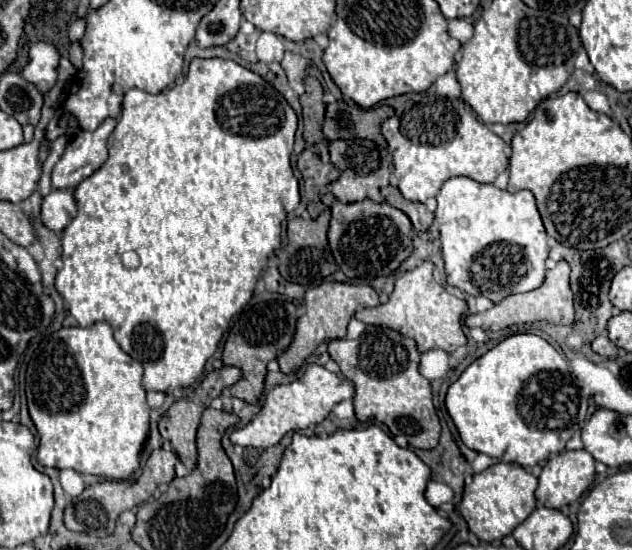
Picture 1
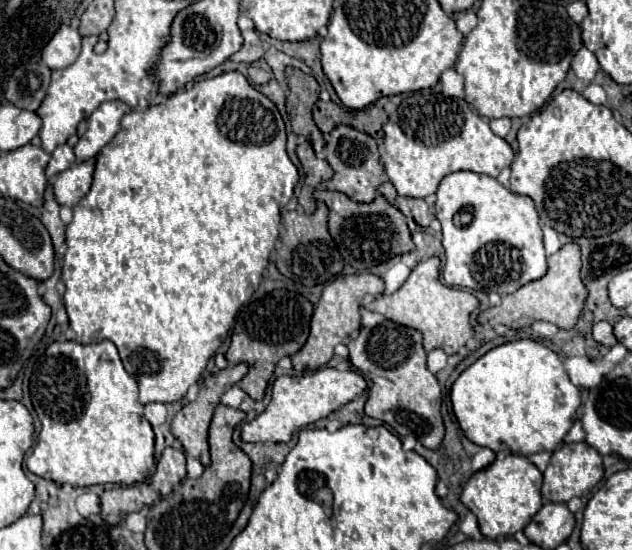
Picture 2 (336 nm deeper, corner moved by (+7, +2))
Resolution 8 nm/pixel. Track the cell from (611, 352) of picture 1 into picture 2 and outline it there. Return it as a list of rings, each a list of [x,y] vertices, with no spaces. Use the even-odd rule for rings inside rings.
[[[600,321],[600,323],[596,323],[594,329],[592,329],[592,333],[594,333],[594,339],[596,339],[598,343],[602,343],[602,345],[606,345],[606,347],[616,345],[616,337],[614,337],[614,333],[612,333],[612,325],[610,325],[608,321]]]

